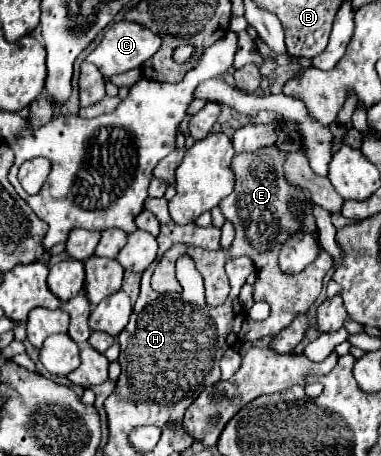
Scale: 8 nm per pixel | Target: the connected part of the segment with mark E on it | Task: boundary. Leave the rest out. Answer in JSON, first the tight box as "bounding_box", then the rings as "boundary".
{"bounding_box":[220,146,332,342],"boundary":[[[266,146],[252,154],[234,156],[232,162],[236,178],[234,192],[220,202],[224,218],[230,220],[236,228],[234,244],[224,254],[246,254],[252,258],[258,274],[254,282],[254,300],[268,302],[271,307],[270,319],[245,320],[238,333],[241,342],[256,341],[266,336],[274,337],[282,328],[290,326],[290,320],[294,320],[298,314],[306,314],[306,310],[320,294],[324,274],[332,268],[332,258],[328,256],[328,252],[322,252],[316,258],[316,262],[308,264],[296,276],[288,276],[278,268],[278,250],[284,244],[284,240],[290,236],[290,232],[296,228],[316,230],[308,196],[300,188],[290,186],[284,180],[282,164],[284,164],[284,152],[276,146]]]}

